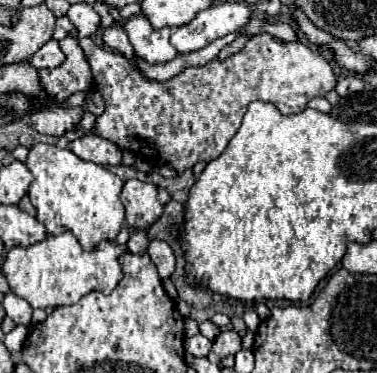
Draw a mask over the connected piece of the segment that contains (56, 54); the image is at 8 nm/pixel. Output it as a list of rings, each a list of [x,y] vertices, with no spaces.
[[[57,39],[47,41],[47,43],[29,59],[29,63],[31,63],[35,69],[45,69],[45,67],[53,69],[53,67],[61,65],[63,61],[65,61],[65,53],[61,51]]]

